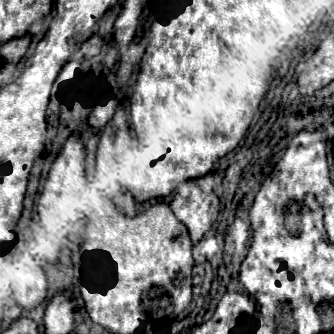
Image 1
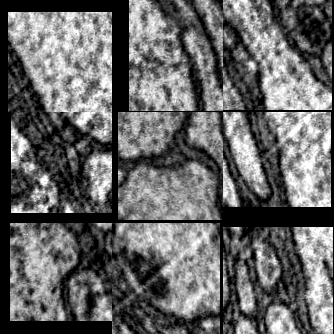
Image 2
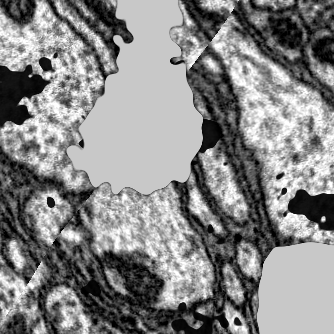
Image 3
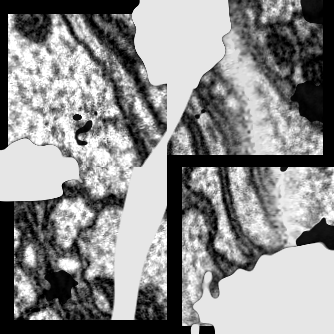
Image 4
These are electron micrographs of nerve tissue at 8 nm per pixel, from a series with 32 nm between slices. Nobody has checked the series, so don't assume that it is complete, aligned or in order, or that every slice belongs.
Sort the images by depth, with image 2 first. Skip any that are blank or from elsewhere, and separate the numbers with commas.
2, 4, 3, 1

